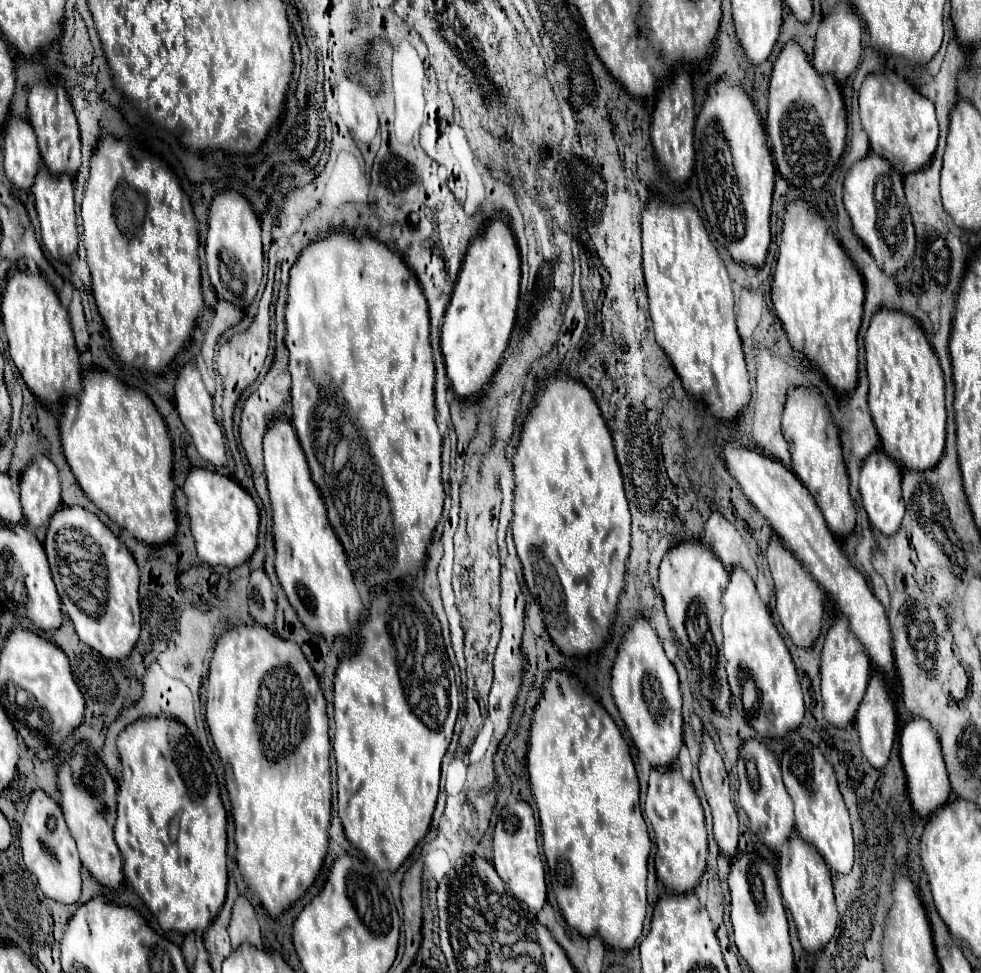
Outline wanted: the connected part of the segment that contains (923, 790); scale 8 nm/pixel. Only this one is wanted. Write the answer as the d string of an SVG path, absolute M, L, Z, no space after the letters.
M913 717L901 731L901 763L907 775L907 791L913 805L913 811L927 819L933 811L937 811L941 805L949 801L951 785L949 777L945 773L945 761L941 755L941 745L937 741L937 735L933 735L933 729L929 729L927 721L921 721Z

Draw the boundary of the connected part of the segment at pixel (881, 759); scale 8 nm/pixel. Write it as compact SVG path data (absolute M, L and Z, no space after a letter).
M871 675L871 679L869 679L867 693L865 693L865 697L863 697L863 701L857 709L857 715L855 715L855 727L857 727L857 733L859 733L859 743L861 743L863 757L869 761L869 765L875 767L875 769L885 767L885 763L889 761L893 741L895 741L897 711L895 711L893 701L885 693L885 687L883 687L879 675Z

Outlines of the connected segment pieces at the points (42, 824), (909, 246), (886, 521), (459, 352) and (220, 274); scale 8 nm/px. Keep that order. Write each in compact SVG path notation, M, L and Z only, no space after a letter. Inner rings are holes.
M41 789L33 791L25 813L23 823L19 829L21 837L21 849L23 849L23 861L29 873L35 877L37 887L43 891L45 897L57 901L57 903L77 903L81 895L81 861L75 847L75 841L65 825L61 807ZM47 811L49 811L49 823L47 823Z
M865 157L851 167L843 183L843 205L851 217L855 237L873 255L885 275L895 275L911 263L917 239L903 193L903 175L895 173L883 157Z
M875 449L863 461L861 477L859 477L859 493L861 493L863 509L867 511L869 523L877 531L881 531L883 535L897 533L901 519L903 519L903 513L905 513L905 505L903 505L903 499L901 499L901 471L899 471L897 463L885 455L883 449Z
M495 217L467 249L457 285L441 327L441 349L449 387L459 399L471 399L481 393L497 371L515 325L519 303L521 261L511 227L503 217Z
M223 191L213 199L205 253L211 285L215 287L219 299L237 305L239 309L249 307L263 277L261 223L253 213L249 201L237 191Z

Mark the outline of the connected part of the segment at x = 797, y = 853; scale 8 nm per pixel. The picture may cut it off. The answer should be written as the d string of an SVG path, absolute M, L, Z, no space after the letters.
M793 833L793 837L785 843L785 849L781 849L777 879L779 879L783 903L795 921L797 935L805 953L809 955L819 953L833 939L837 931L837 923L839 923L839 911L835 905L831 873L829 869L825 869L825 861L821 861L821 857L817 857L817 853L809 849L809 845L797 839L797 833Z

